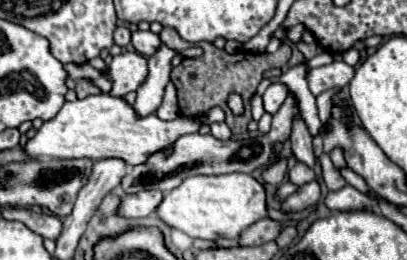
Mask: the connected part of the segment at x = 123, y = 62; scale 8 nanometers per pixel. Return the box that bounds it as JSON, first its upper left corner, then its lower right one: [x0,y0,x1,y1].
[108,52,148,98]

